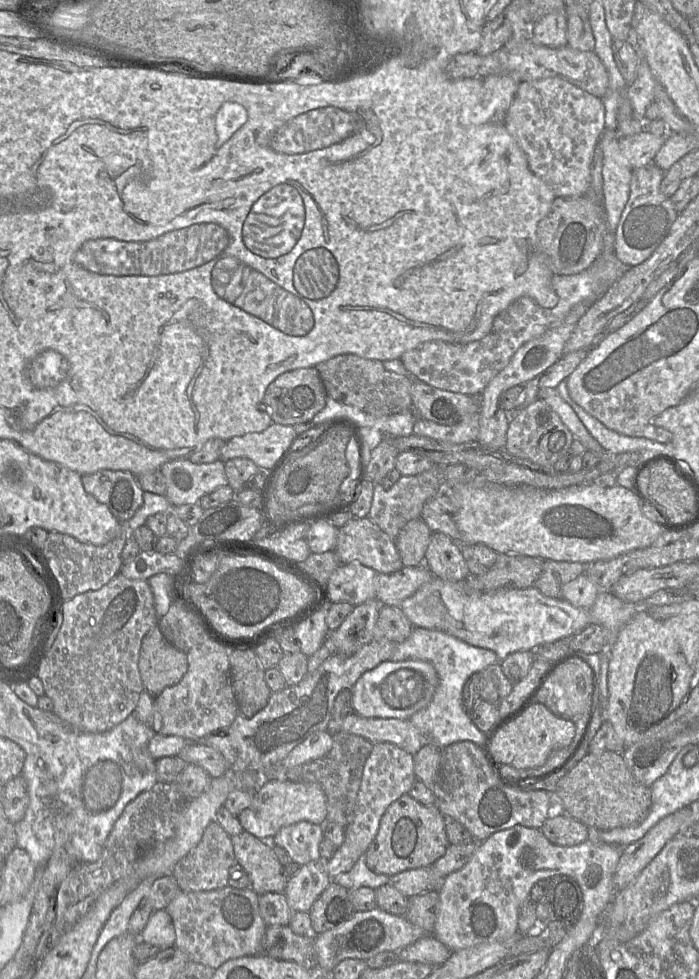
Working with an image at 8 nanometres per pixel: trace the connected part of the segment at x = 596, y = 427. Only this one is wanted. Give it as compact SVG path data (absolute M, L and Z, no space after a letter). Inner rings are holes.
M567 379L561 381L557 390L561 398L572 407L579 420L592 437L605 449L606 453L657 453L658 455L655 455L655 457L673 454L672 444L663 444L642 437L625 436L607 428L598 419L590 415L573 401L567 388Z

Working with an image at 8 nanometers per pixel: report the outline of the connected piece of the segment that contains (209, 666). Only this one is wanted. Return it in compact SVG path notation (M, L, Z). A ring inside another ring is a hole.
M207 638L187 653L188 670L175 685L165 688L153 700L151 728L155 734L202 742L210 734L226 730L239 714L232 687L229 651Z

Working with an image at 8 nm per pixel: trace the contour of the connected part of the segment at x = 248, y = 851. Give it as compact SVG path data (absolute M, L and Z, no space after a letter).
M242 831L232 836L231 842L235 861L245 870L255 893L264 895L284 892L287 883L284 867L273 854L270 841Z

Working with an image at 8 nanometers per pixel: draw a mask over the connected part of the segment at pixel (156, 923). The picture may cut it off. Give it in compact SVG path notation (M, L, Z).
M165 909L153 911L139 935L139 941L156 946L160 950L174 946L175 930L171 917Z

